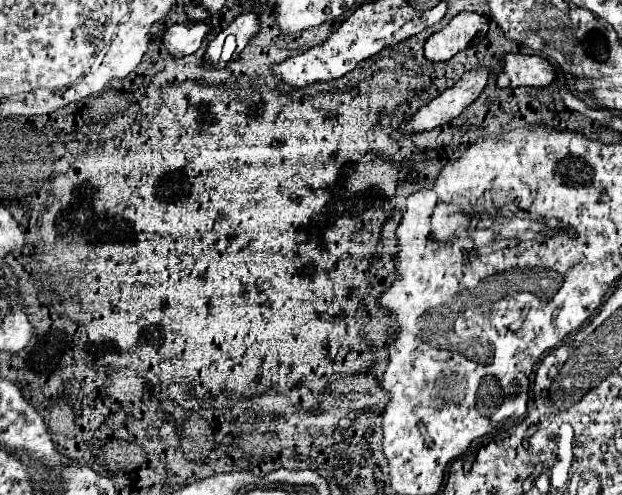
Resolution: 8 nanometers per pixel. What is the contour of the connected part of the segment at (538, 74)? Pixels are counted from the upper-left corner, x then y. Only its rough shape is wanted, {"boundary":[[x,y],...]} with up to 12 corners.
{"boundary":[[508,53],[496,87],[546,87],[552,65],[540,55]]}

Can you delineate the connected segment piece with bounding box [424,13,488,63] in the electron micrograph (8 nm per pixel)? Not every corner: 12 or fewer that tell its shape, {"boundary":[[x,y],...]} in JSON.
{"boundary":[[458,13],[426,39],[424,55],[448,61],[488,31],[484,15]]}

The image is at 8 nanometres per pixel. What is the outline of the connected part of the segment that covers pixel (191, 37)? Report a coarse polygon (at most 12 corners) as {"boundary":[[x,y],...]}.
{"boundary":[[172,25],[160,33],[168,55],[192,55],[212,27]]}

